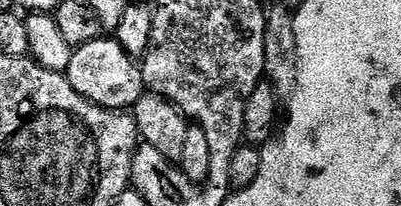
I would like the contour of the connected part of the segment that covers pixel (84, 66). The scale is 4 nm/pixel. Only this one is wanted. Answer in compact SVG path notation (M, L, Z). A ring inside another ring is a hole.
M120 40L89 41L72 54L72 61L67 70L67 76L72 81L77 92L94 106L102 105L105 111L129 111L132 105L137 105L147 93L147 77L141 74L141 69L132 61L130 50Z

